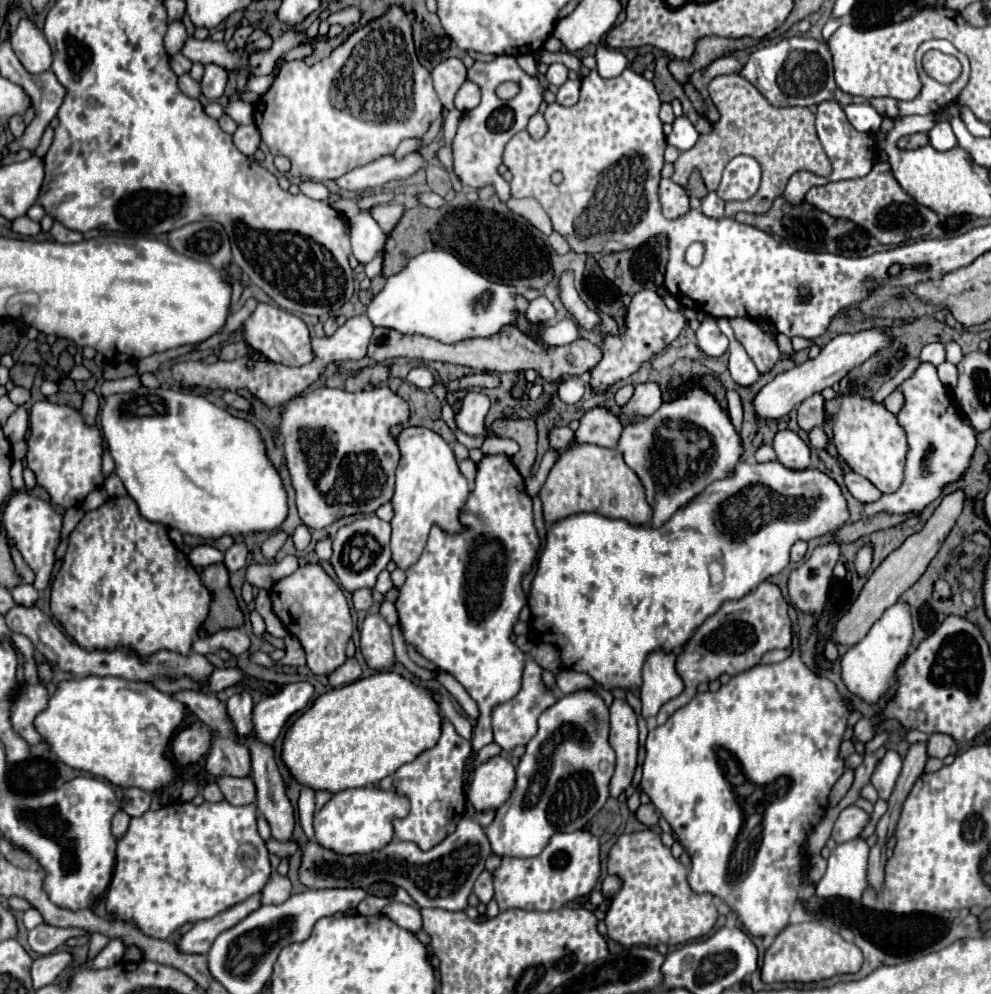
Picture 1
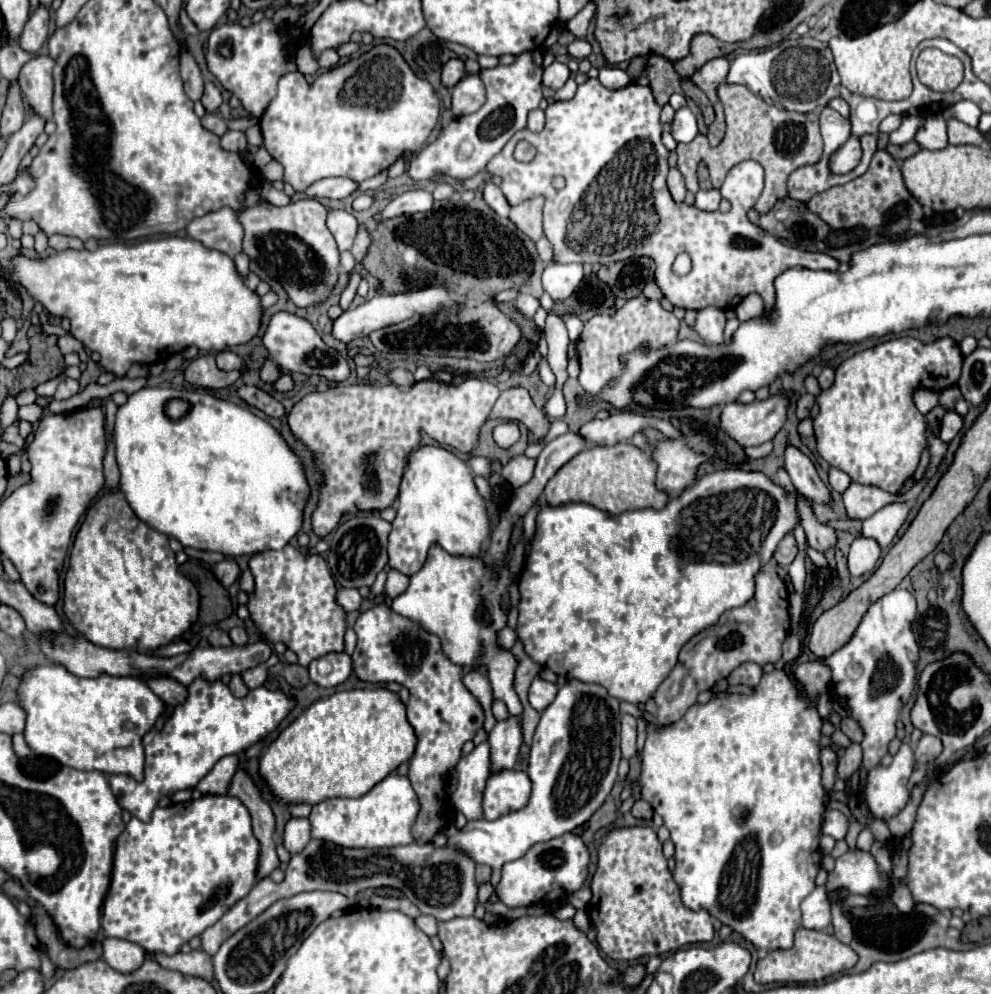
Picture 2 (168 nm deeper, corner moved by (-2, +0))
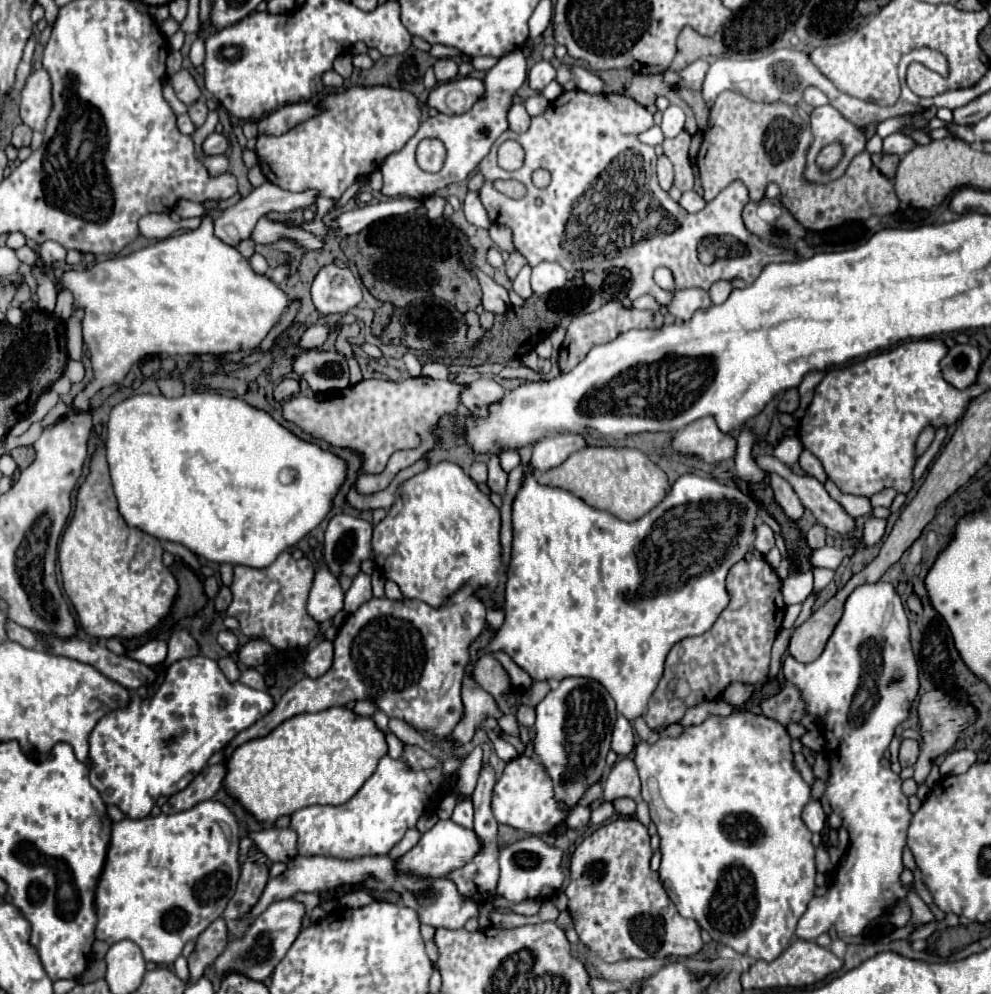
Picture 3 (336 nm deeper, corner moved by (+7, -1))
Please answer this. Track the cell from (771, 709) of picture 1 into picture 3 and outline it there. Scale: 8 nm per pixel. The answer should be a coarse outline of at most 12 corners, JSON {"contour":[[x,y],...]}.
{"contour":[[783,725],[635,747],[659,877],[773,961],[815,895]]}

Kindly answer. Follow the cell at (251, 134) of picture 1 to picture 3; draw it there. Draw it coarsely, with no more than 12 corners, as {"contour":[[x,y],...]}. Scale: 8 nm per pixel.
{"contour":[[211,133],[203,141],[205,155],[221,155],[227,139],[221,133]]}

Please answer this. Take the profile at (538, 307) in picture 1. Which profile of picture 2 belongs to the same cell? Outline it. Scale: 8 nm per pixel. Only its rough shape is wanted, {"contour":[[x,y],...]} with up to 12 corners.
{"contour":[[520,294],[514,300],[516,308],[534,318],[540,308],[540,300],[530,294]]}

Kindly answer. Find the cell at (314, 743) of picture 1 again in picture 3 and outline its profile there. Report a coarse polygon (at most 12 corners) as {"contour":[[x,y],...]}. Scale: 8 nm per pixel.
{"contour":[[341,707],[233,749],[223,787],[257,821],[341,805],[385,737]]}

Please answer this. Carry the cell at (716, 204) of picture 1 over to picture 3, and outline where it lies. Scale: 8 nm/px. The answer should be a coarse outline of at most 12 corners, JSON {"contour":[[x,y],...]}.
{"contour":[[685,191],[679,199],[685,211],[697,213],[705,207],[703,197]]}

